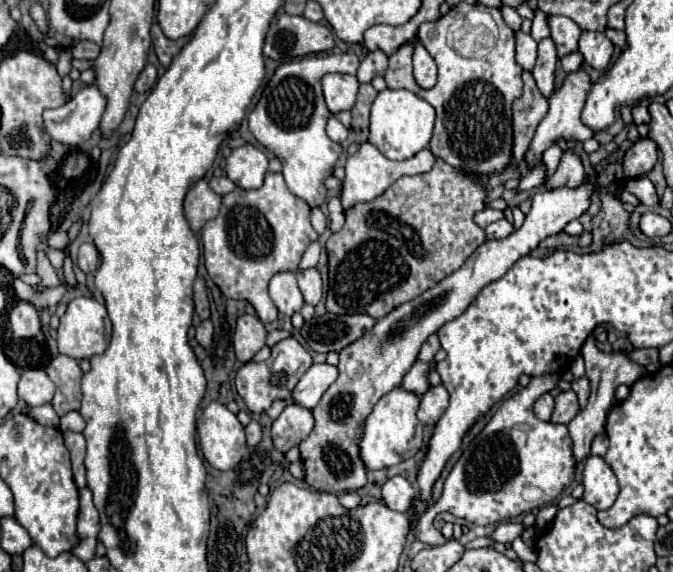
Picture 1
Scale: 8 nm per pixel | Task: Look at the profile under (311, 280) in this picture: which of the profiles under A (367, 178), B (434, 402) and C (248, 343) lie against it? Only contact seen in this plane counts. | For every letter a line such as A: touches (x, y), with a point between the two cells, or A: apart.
A: apart
B: apart
C: apart

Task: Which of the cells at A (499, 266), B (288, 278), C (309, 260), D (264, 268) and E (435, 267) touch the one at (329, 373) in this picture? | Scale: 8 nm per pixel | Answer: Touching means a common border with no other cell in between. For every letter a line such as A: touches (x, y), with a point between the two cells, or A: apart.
A: touches (327, 387)
B: apart
C: apart
D: apart
E: apart

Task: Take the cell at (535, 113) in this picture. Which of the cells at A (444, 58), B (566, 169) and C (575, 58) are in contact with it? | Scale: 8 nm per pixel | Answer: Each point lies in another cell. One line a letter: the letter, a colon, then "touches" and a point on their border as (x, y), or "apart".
A: touches (511, 118)
B: apart
C: apart

